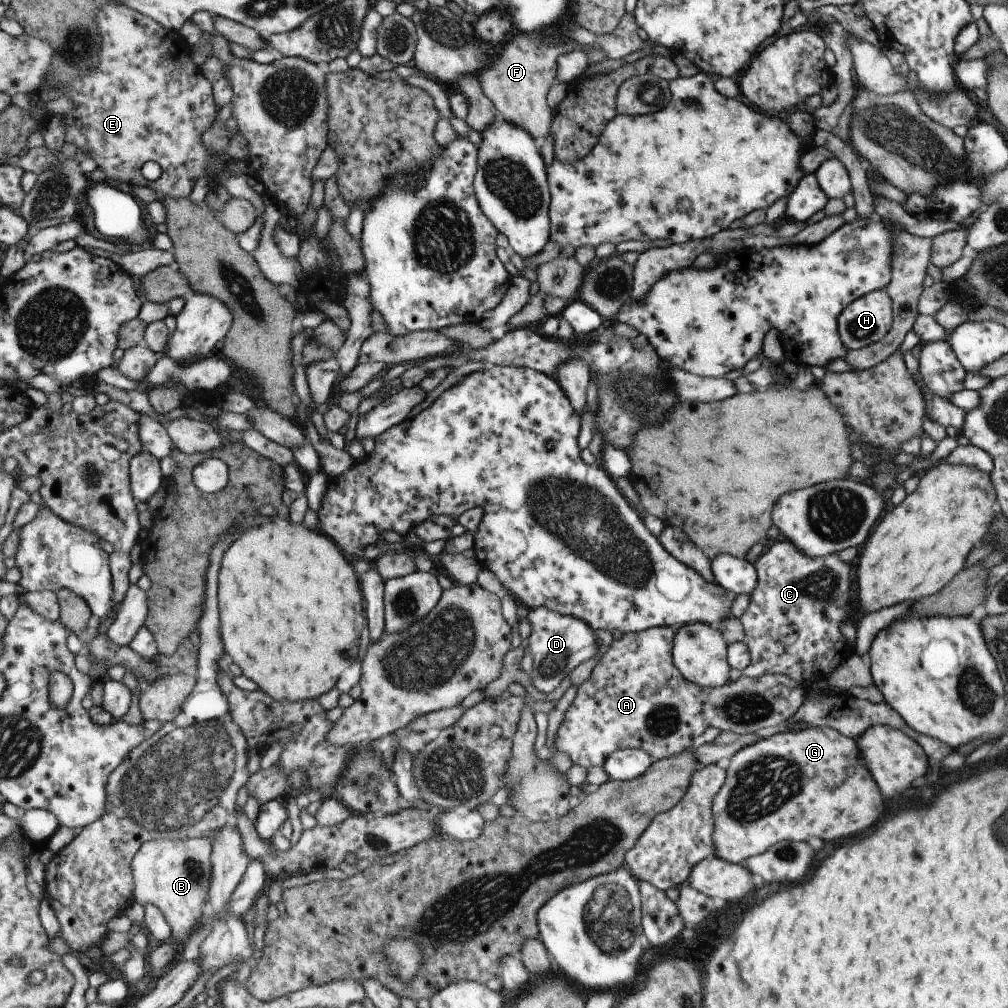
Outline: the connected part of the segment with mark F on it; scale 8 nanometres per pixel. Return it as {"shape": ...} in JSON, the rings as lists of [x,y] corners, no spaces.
{"shape":[[[513,33],[499,46],[493,60],[476,76],[483,96],[487,96],[500,119],[525,130],[533,138],[545,138],[549,134],[554,110],[546,103],[549,87],[556,82],[557,58],[582,48],[566,38],[539,38],[529,34]]]}

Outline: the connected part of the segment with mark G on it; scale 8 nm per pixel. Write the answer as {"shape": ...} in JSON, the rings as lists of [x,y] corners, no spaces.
{"shape":[[[809,726],[803,728],[803,730],[797,730],[797,732],[777,732],[769,736],[769,738],[757,740],[745,748],[741,748],[738,752],[735,752],[729,760],[724,763],[725,780],[721,788],[711,802],[711,816],[713,816],[713,828],[711,828],[711,842],[713,842],[713,854],[715,858],[721,858],[725,862],[731,862],[731,864],[742,865],[744,861],[751,856],[757,856],[762,854],[774,846],[781,840],[805,840],[807,836],[817,836],[821,840],[837,840],[837,838],[845,838],[845,836],[851,836],[851,834],[857,834],[857,832],[863,832],[865,828],[869,828],[881,814],[881,796],[879,796],[879,790],[877,790],[877,784],[871,778],[865,762],[863,762],[863,756],[859,752],[859,746],[855,740],[842,736],[828,727],[813,727]]]}

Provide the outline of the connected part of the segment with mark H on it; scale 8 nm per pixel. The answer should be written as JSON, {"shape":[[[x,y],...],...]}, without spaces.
{"shape":[[[884,289],[853,300],[836,318],[838,336],[847,350],[858,350],[878,342],[891,327],[891,300]]]}

